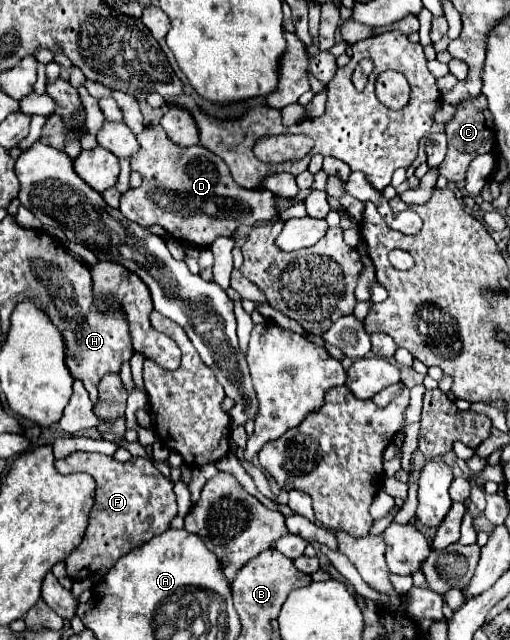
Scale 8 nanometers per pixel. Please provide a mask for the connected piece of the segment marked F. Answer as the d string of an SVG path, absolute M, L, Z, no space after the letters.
M73 452L71 456L55 462L61 474L89 472L97 480L95 508L81 544L67 558L67 572L75 580L87 578L91 572L111 568L119 556L129 552L137 544L145 544L157 534L169 530L169 522L177 516L177 502L173 482L167 480L151 460L131 458L129 462L117 462L113 456Z

